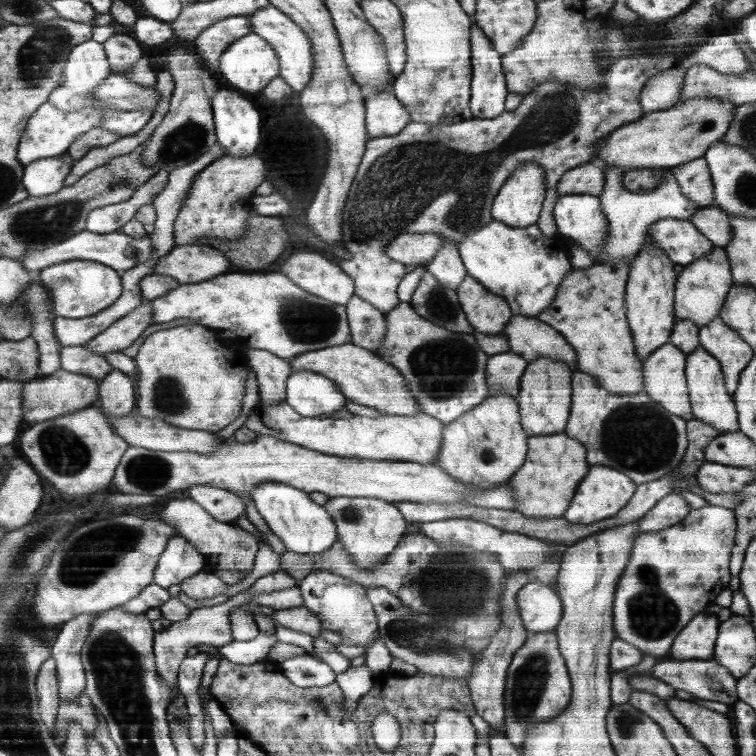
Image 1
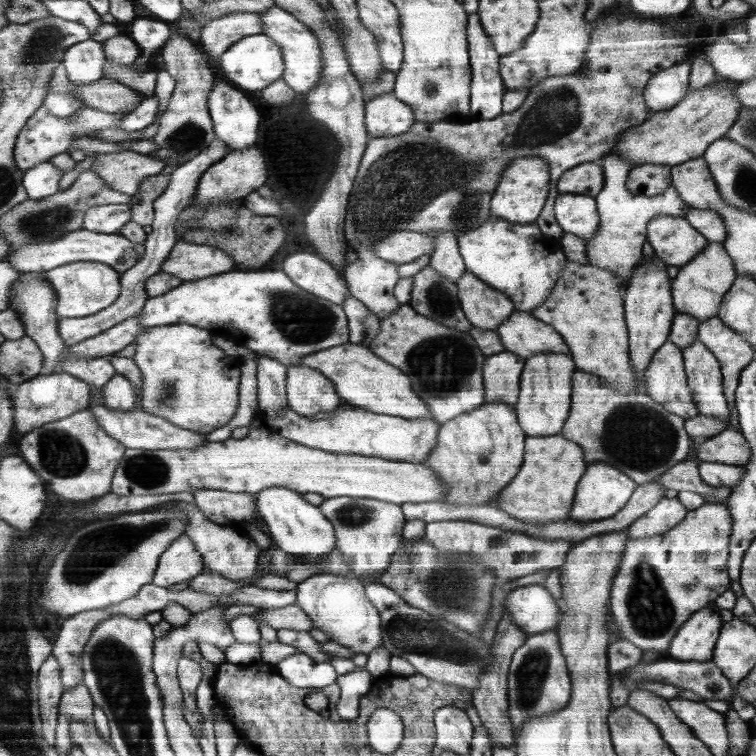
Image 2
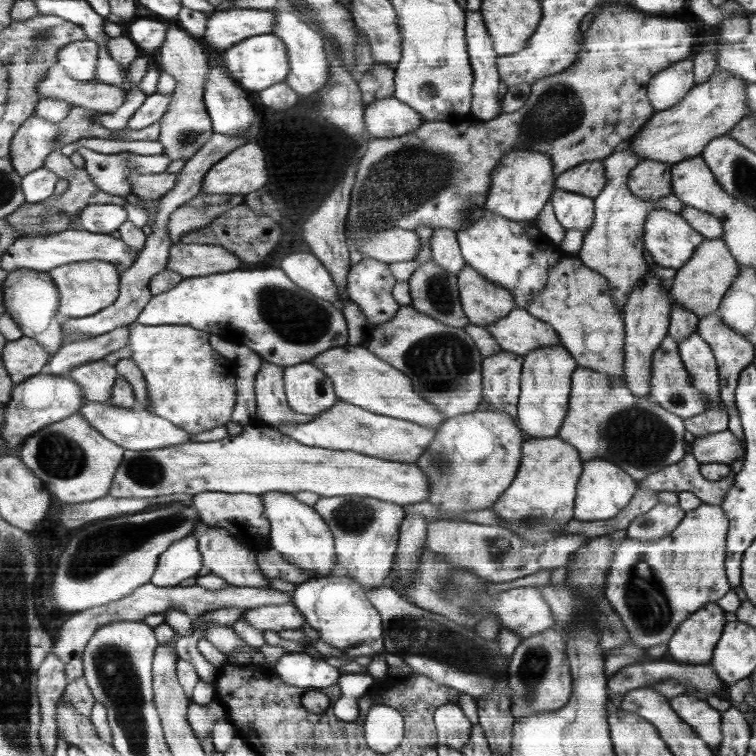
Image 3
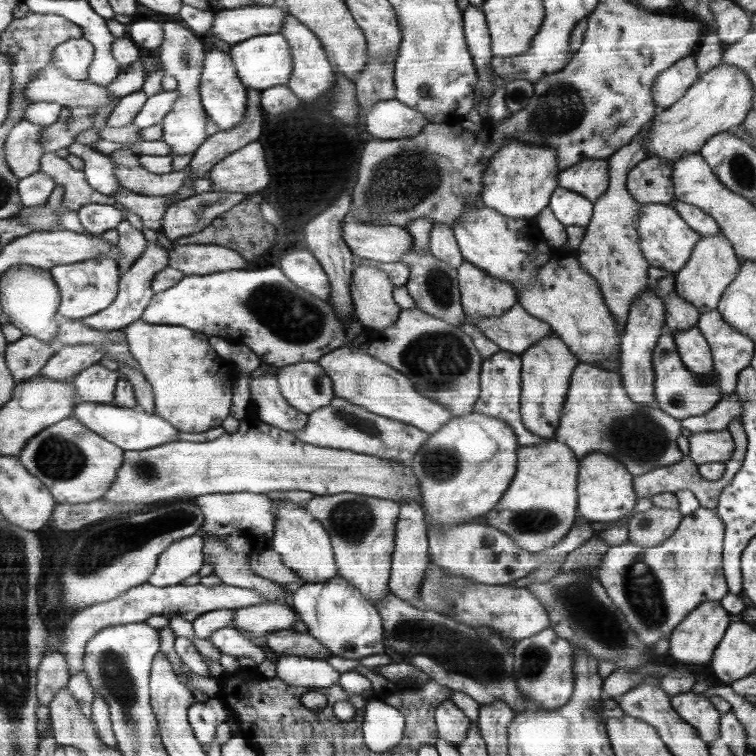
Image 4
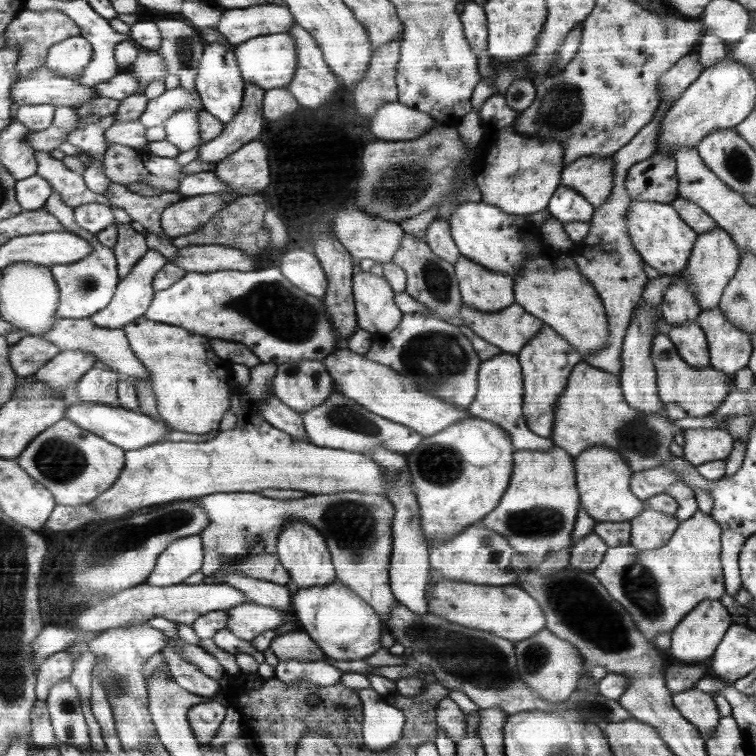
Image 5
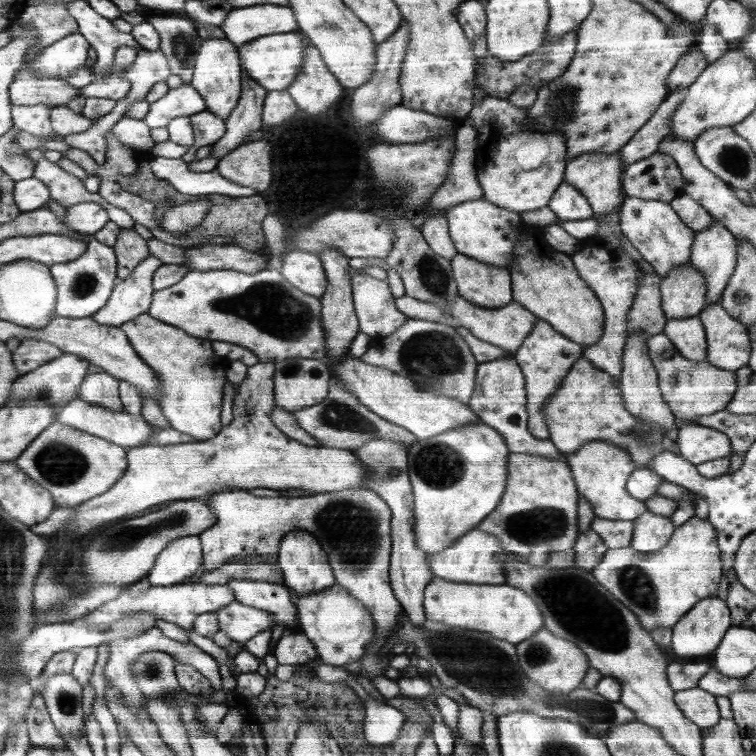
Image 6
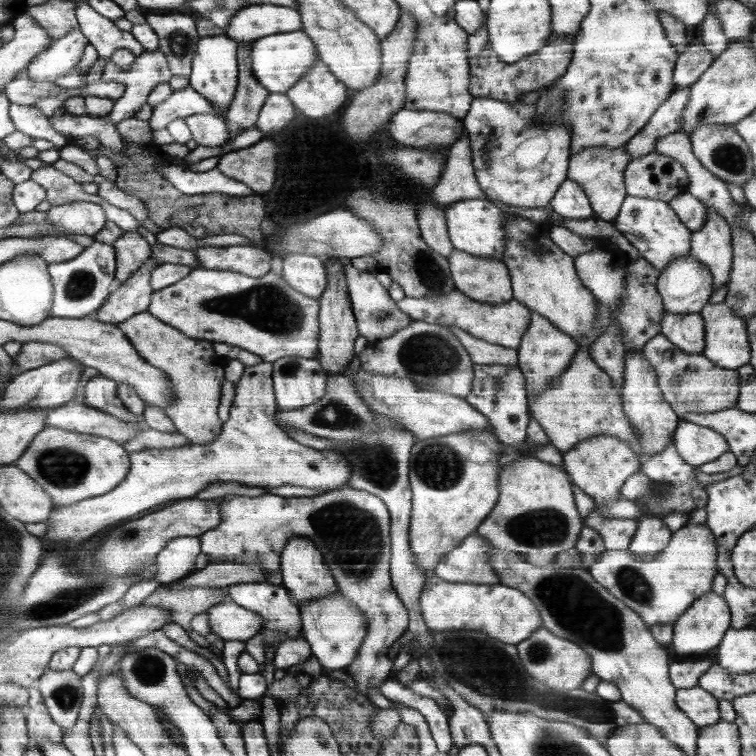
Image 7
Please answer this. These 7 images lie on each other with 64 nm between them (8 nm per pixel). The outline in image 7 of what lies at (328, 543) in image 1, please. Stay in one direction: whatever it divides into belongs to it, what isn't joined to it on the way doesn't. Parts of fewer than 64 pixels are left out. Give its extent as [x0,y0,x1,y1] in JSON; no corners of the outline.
[281,536,338,608]

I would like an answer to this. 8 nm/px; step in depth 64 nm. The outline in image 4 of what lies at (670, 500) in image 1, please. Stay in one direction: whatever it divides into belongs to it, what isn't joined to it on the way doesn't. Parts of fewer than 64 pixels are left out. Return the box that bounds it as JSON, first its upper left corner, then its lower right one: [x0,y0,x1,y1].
[627,506,683,548]

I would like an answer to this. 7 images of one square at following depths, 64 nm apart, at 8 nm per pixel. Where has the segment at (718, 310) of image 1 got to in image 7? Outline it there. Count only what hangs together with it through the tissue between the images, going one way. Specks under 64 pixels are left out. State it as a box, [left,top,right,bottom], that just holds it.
[692,206,733,292]

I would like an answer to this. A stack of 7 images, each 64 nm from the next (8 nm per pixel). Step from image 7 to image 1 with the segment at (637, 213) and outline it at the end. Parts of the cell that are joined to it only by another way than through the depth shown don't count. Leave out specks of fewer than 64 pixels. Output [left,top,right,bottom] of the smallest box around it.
[649,218,714,266]

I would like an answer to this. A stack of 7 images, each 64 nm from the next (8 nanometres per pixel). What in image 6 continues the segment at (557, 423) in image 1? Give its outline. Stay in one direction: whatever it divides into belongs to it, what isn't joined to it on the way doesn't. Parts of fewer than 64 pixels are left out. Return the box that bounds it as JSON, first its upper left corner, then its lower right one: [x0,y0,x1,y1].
[513,319,584,440]

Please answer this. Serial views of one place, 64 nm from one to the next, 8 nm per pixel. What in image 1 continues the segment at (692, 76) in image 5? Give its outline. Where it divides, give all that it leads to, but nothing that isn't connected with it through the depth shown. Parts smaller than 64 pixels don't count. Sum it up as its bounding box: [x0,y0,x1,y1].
[641,67,686,114]

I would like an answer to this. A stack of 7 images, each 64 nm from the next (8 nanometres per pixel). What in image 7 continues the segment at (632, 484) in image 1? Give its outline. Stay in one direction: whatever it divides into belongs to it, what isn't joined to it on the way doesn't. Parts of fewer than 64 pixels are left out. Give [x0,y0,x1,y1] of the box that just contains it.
[563,435,641,519]

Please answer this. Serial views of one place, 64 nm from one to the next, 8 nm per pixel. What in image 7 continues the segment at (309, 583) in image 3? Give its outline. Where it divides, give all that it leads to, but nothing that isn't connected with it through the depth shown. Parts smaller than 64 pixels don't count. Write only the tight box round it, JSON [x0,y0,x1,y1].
[301,590,367,670]

